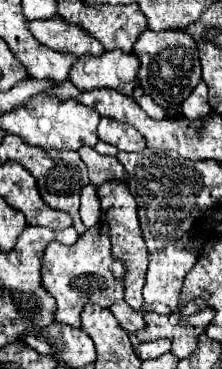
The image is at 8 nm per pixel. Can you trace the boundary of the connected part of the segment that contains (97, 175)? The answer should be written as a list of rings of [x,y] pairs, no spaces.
[[[91,146],[79,148],[79,154],[81,154],[81,158],[85,160],[85,164],[89,168],[89,178],[91,178],[91,184],[95,188],[99,188],[101,184],[111,182],[111,180],[127,184],[127,172],[125,172],[125,168],[121,166],[121,162],[117,158],[101,156]]]

